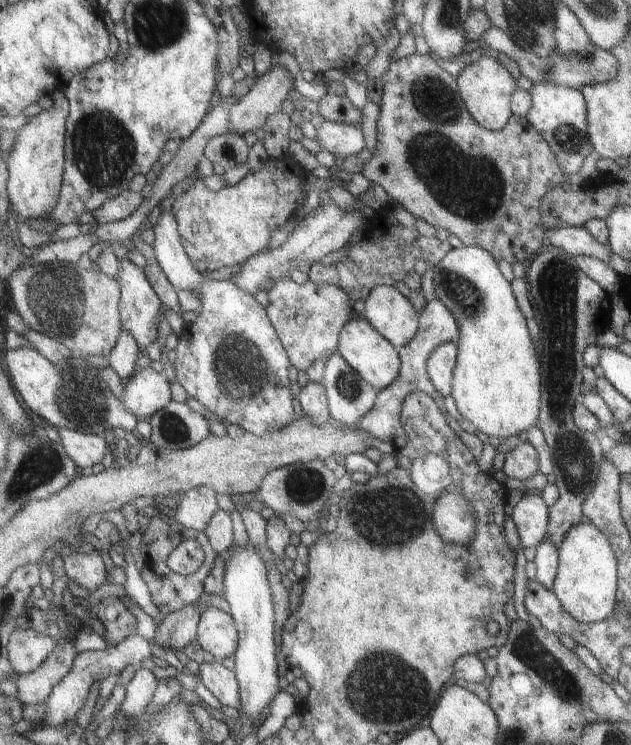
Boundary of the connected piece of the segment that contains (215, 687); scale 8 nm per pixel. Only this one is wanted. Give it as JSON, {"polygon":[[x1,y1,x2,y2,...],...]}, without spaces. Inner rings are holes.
{"polygon":[[220,660,201,664,200,677,205,686,224,706,240,710,243,705,243,688,235,670,224,666]]}

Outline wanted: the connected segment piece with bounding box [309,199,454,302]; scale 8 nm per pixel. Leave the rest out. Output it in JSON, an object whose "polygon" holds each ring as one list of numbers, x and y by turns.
{"polygon":[[389,200,386,205,382,206,377,212,373,213,368,220,367,227,364,230,365,236,360,242,348,247,348,254,339,262,334,262,327,265,314,265,310,269,310,278,318,284,334,284,348,291,352,302,358,300,367,300,370,298,372,291,380,285,394,285,400,282,414,271,419,260,424,260,429,267,435,268,454,250,449,241,440,240,433,236,427,237,420,232,418,228,418,218,412,214,408,208,405,208,396,200]]}

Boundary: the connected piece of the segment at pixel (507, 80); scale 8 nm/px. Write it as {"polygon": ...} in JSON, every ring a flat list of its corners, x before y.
{"polygon":[[487,51,478,60,470,63,458,75,459,87,471,110,472,118,480,123,480,126,487,127,488,130,502,130,514,116,511,106,511,98,516,90,516,80,514,76,496,60,495,53]]}

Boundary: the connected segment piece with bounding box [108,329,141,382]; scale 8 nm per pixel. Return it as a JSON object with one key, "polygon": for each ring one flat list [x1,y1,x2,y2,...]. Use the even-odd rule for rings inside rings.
{"polygon":[[124,329,119,345,110,354,108,360,125,382,131,379,134,374,138,374,140,350,141,346,138,340]]}

